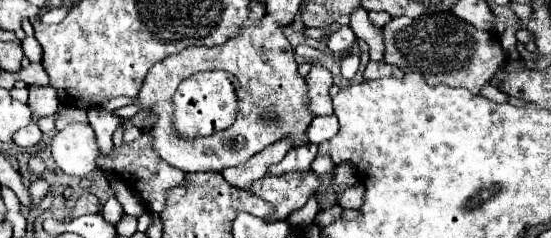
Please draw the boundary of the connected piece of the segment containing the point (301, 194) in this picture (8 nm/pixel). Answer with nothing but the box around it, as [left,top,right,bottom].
[250,171,320,221]

